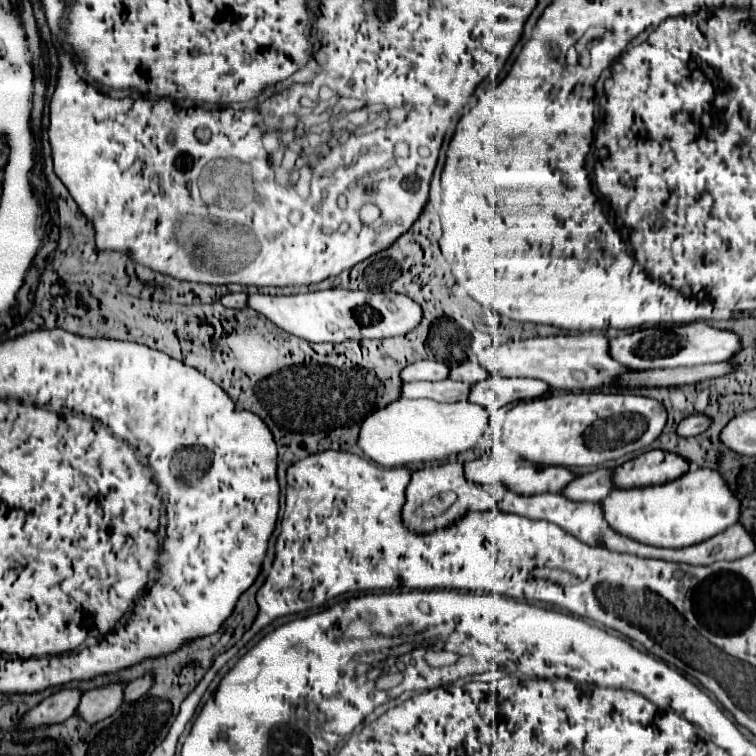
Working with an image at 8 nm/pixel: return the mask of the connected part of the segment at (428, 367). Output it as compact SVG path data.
M420 360L420 362L414 362L414 364L406 366L400 372L400 378L402 378L402 382L414 382L414 380L430 380L430 382L434 382L434 380L448 378L448 368L442 362Z

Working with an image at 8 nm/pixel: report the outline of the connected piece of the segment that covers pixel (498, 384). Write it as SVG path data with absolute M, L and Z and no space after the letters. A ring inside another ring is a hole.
M488 376L486 380L480 380L474 386L470 386L466 400L480 404L488 410L498 410L518 400L538 398L546 392L548 392L548 384L542 380Z

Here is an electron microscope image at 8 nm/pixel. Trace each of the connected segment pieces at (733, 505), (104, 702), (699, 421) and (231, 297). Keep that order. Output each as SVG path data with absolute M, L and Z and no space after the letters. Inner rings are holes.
M690 468L684 476L666 484L626 490L616 488L600 504L614 532L660 548L686 548L694 542L702 542L736 524L740 514L738 498L722 484L722 476L708 468Z
M120 684L88 690L80 698L76 714L88 724L96 724L118 710L118 706L122 704L122 696L124 696L124 686Z
M692 414L692 416L684 418L684 420L678 424L676 434L678 434L678 436L684 436L684 438L688 438L688 436L698 436L698 434L702 434L708 426L710 426L710 420L706 420L706 416L702 416L702 414Z
M246 292L240 294L226 294L224 298L220 298L220 304L228 306L228 308L246 308Z

